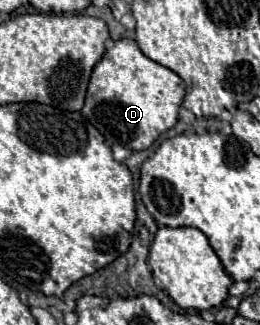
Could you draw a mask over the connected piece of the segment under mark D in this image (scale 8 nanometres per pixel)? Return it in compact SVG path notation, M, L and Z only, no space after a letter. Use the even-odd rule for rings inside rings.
M118 39L114 41L106 53L102 55L100 63L94 67L90 83L88 83L88 93L86 93L86 103L82 107L82 115L104 135L106 143L112 145L124 145L132 151L144 151L148 149L164 131L176 125L178 121L178 111L182 105L186 93L184 81L170 71L168 67L162 67L148 59L132 39Z

